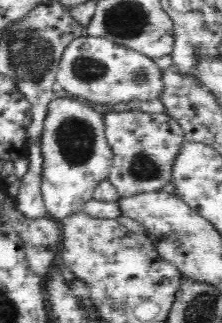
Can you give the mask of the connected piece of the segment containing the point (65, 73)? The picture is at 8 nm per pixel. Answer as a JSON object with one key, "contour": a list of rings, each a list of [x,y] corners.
{"contour":[[[83,35],[74,39],[63,52],[56,84],[70,97],[87,103],[127,103],[139,99],[147,101],[159,98],[164,85],[162,70],[153,59],[124,45],[113,43],[104,37]]]}

